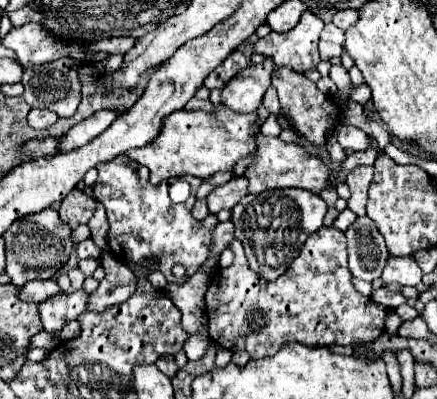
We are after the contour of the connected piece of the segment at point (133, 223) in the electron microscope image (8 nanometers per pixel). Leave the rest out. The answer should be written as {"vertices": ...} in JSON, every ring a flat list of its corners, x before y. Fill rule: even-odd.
{"vertices":[[119,155,109,163,101,163,97,167,99,177,93,187,95,199,101,201,107,209,109,235,107,243,113,255,123,263,145,263,151,257,157,259,157,265,163,265,163,275,169,283,185,283,207,259,211,245,211,229,217,225,213,215,205,217,205,221,195,221,191,217,191,209,195,203,195,191,201,185,201,179,187,177,185,181,191,185,191,197,185,203,171,203,169,199,169,181,161,181,159,185,149,183,149,171,127,157],[173,265,185,267,185,277,177,279,171,275]]}

